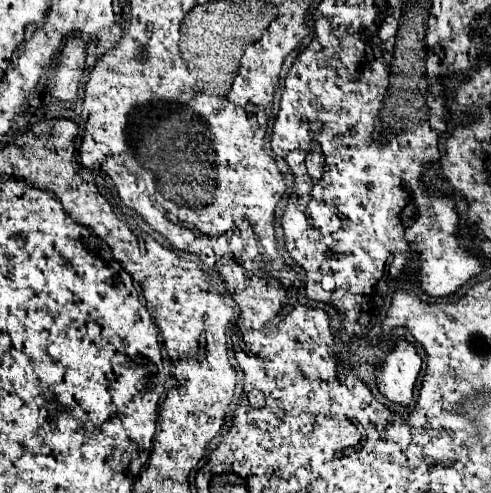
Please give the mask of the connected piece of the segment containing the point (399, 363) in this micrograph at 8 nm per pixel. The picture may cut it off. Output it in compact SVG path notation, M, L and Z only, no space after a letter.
M400 338L396 342L394 352L384 360L382 372L378 374L380 392L388 400L406 406L412 400L412 390L420 366L422 362L420 356L416 354L416 348Z

